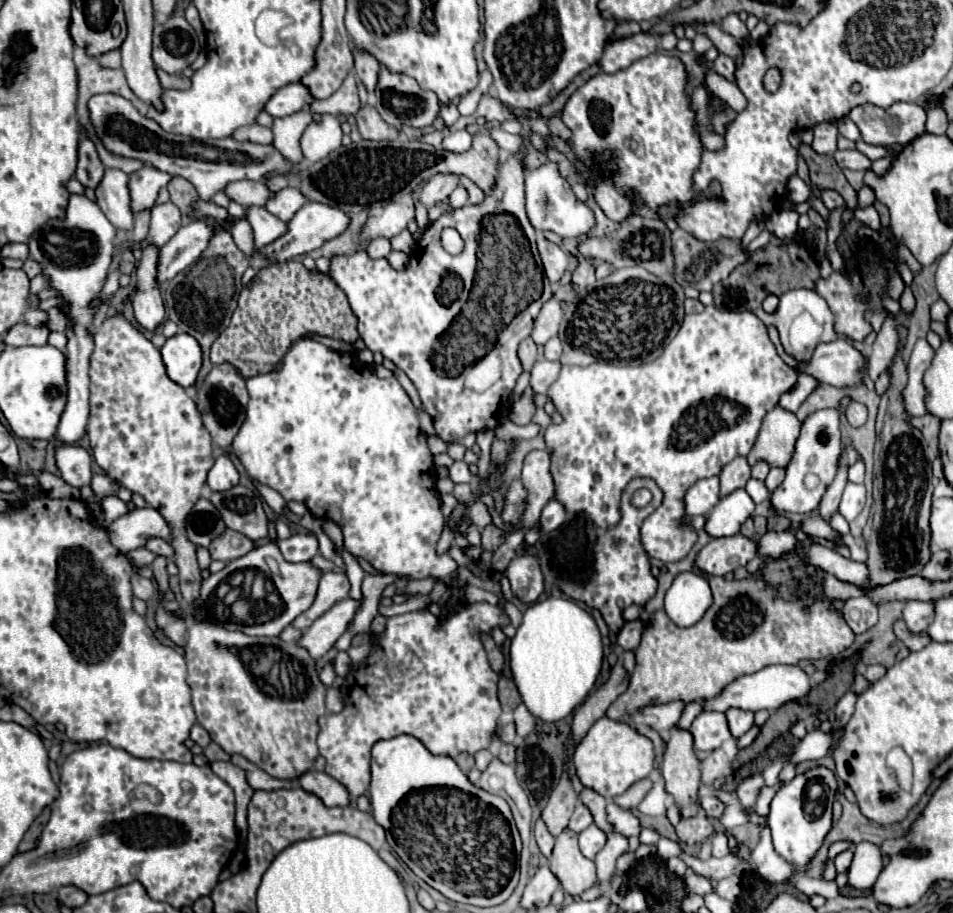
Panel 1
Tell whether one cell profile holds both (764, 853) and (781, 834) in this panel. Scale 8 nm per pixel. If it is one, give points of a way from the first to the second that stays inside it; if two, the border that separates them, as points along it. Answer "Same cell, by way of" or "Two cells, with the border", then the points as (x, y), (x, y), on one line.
Two cells, with the border (768, 816), (768, 823), (771, 829), (772, 843), (774, 849), (786, 861), (788, 861), (788, 863), (791, 863), (798, 871)

